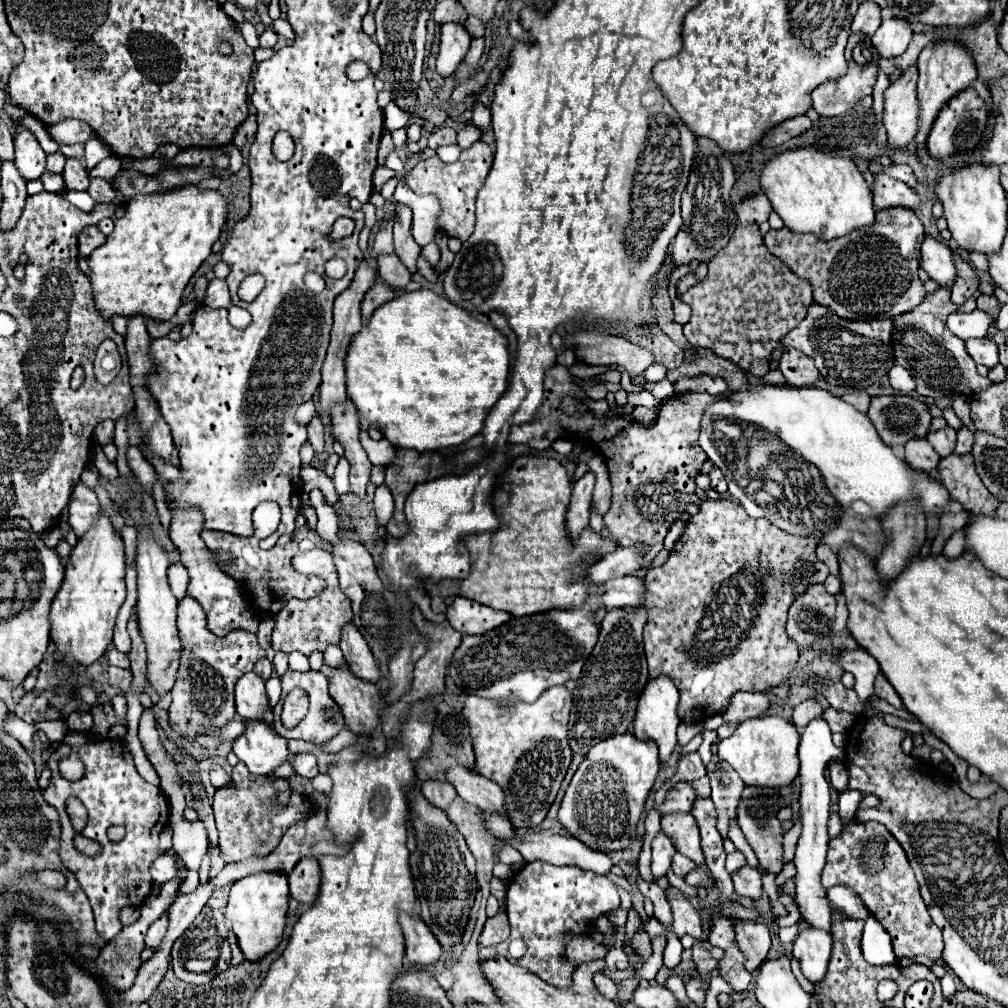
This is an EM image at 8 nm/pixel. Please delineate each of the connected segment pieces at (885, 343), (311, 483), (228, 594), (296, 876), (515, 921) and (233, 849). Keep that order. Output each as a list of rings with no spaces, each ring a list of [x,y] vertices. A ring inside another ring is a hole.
[[[812,303],[806,319],[794,327],[784,339],[784,347],[800,349],[808,353],[816,361],[822,377],[830,385],[842,385],[852,389],[866,389],[874,383],[880,383],[882,377],[894,365],[894,349],[892,349],[892,319],[884,321],[844,321],[836,317],[830,309]]]
[[[302,465],[300,470],[302,489],[309,493],[312,489],[320,489],[328,502],[334,507],[339,500],[332,480],[324,473],[312,467],[312,465]]]
[[[170,503],[170,511],[172,511],[170,539],[172,539],[174,547],[180,551],[180,563],[188,569],[188,575],[190,575],[188,595],[202,605],[202,609],[206,613],[208,629],[218,637],[224,637],[234,629],[244,629],[244,631],[256,633],[258,631],[258,617],[252,613],[252,609],[250,609],[248,601],[244,599],[236,581],[232,577],[228,577],[216,565],[216,561],[212,561],[210,549],[200,539],[200,531],[202,531],[200,511],[196,511],[196,509],[176,509],[172,503]]]
[[[316,857],[302,859],[288,875],[290,895],[300,903],[314,903],[320,891],[320,863]]]
[[[544,861],[526,863],[522,871],[512,875],[508,893],[506,893],[506,913],[510,919],[512,933],[502,943],[492,947],[480,947],[480,959],[492,957],[492,953],[508,953],[508,943],[512,939],[522,939],[528,947],[526,955],[522,959],[510,959],[516,965],[532,969],[540,979],[548,981],[556,987],[568,987],[574,965],[560,957],[564,951],[564,937],[574,933],[586,933],[586,927],[598,917],[608,911],[614,911],[620,907],[620,895],[616,891],[616,885],[606,877],[598,875],[594,871],[584,871],[578,867],[558,867]]]
[[[238,763],[232,769],[232,781],[232,789],[218,789],[214,795],[214,817],[220,833],[220,849],[224,849],[232,861],[250,855],[268,855],[280,843],[280,833],[284,835],[286,829],[300,819],[300,815],[314,813],[312,801],[296,791],[292,791],[288,805],[278,805],[276,797],[288,789],[288,779],[254,777],[244,763]]]

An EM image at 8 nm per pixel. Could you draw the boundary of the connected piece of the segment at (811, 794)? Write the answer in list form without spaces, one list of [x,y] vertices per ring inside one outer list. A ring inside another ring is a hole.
[[[820,717],[816,721],[810,721],[808,727],[802,731],[800,747],[800,781],[802,781],[802,791],[800,791],[800,815],[802,815],[802,833],[796,845],[796,855],[794,855],[794,865],[796,865],[796,905],[802,915],[802,919],[818,929],[830,931],[830,905],[826,891],[820,883],[820,875],[826,863],[826,849],[828,849],[828,817],[830,817],[830,785],[826,781],[826,765],[830,759],[844,759],[844,751],[838,749],[832,743],[832,731],[828,723]]]

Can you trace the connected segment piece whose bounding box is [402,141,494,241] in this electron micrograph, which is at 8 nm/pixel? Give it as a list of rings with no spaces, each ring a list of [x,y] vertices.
[[[476,141],[470,149],[462,151],[460,159],[456,163],[444,163],[438,157],[430,157],[420,161],[412,171],[404,173],[404,183],[416,193],[416,195],[436,195],[440,205],[442,205],[442,213],[438,217],[438,231],[446,233],[448,237],[456,237],[460,241],[466,241],[472,231],[474,231],[474,203],[476,203],[476,195],[482,189],[490,169],[492,169],[492,161],[494,161],[494,153],[492,149],[482,143]]]

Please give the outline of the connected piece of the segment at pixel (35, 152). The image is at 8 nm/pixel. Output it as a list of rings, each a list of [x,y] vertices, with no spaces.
[[[18,121],[18,129],[16,129],[16,169],[20,173],[20,177],[28,183],[28,181],[36,181],[46,173],[46,153],[42,151],[42,147],[38,145],[36,137],[22,125],[22,121]]]

